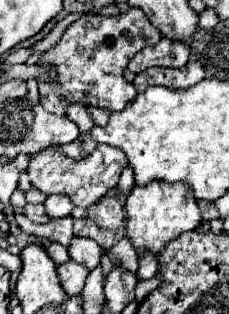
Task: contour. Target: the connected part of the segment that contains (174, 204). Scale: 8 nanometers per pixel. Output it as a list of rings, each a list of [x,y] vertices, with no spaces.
[[[150,182],[148,186],[134,186],[126,198],[126,236],[134,242],[138,254],[152,250],[158,254],[170,240],[178,238],[186,230],[194,230],[202,222],[196,198],[184,182]]]

